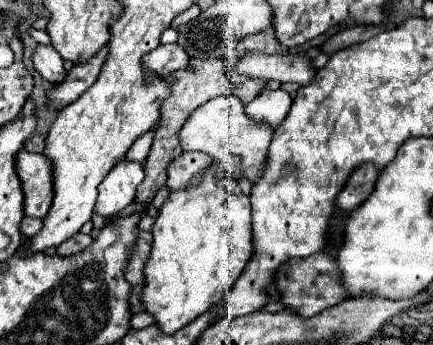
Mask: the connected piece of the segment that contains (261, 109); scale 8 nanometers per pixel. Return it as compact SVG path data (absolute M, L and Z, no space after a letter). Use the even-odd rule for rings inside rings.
M277 89L277 91L263 91L261 95L257 95L249 105L245 105L245 113L251 119L257 119L259 123L277 129L277 125L281 125L281 121L287 117L289 107L291 107L289 93Z

